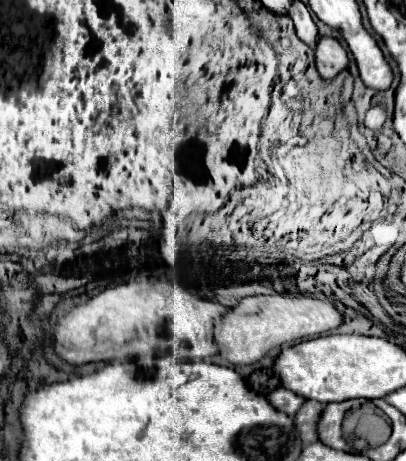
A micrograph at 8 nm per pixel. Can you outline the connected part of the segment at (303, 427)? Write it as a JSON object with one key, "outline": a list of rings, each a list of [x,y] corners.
{"outline":[[[306,400],[304,408],[300,408],[300,412],[296,412],[294,426],[296,426],[296,432],[298,432],[302,444],[314,444],[316,442],[316,420],[318,420],[322,408],[324,406],[320,402]]]}

